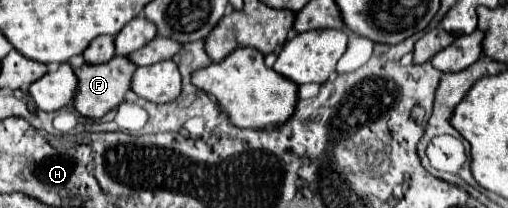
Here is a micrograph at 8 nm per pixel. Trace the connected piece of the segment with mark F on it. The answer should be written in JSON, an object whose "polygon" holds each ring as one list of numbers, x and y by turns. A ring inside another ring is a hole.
{"polygon":[[112,57,108,63,102,65,88,65,84,63,82,67,74,69,74,75,78,77,78,91,74,95,72,107,90,119,100,119,106,111,118,107,124,101,124,93,130,89,130,77,134,73,136,65,130,65,126,57]]}

